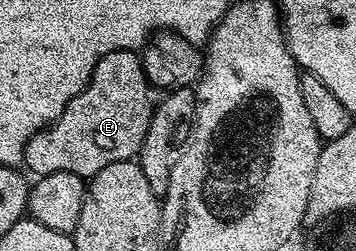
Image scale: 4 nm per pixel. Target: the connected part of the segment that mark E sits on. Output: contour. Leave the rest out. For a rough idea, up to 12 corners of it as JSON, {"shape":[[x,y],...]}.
{"shape":[[118,49],[29,139],[36,178],[90,179],[138,158],[153,112],[138,52]]}

